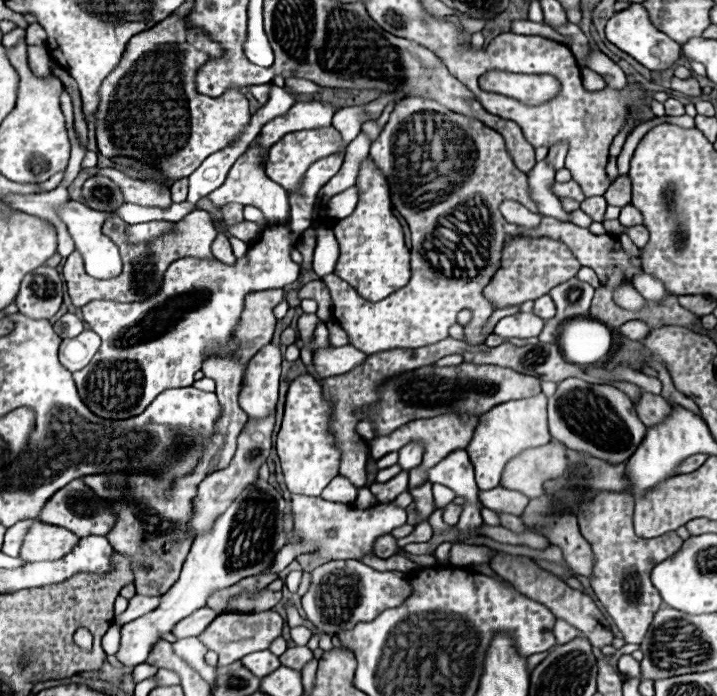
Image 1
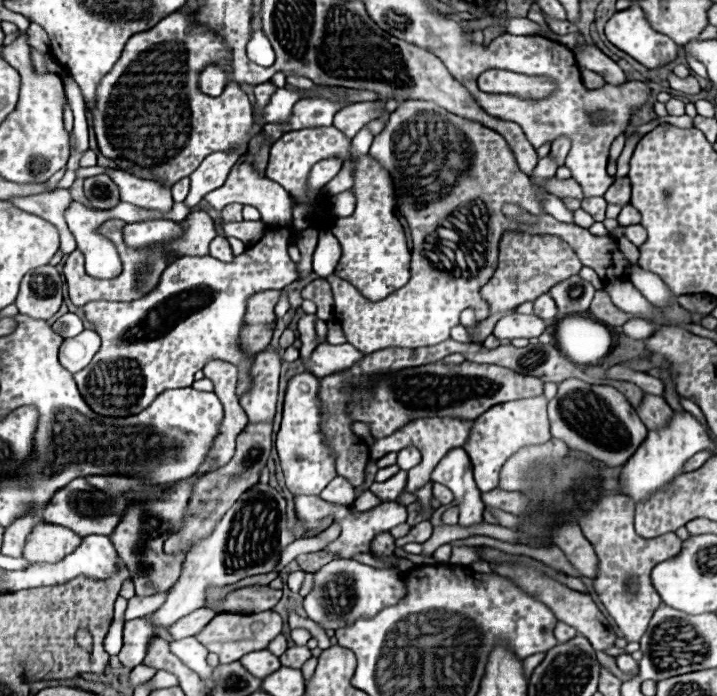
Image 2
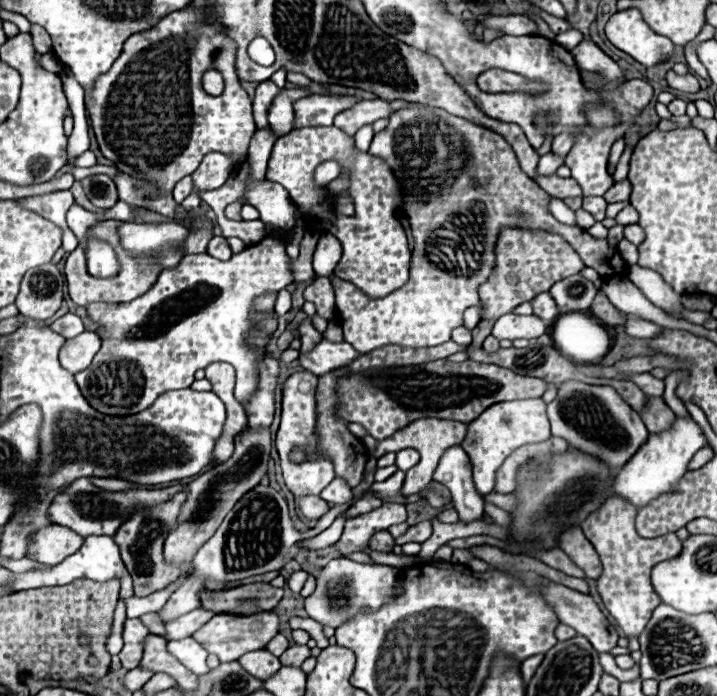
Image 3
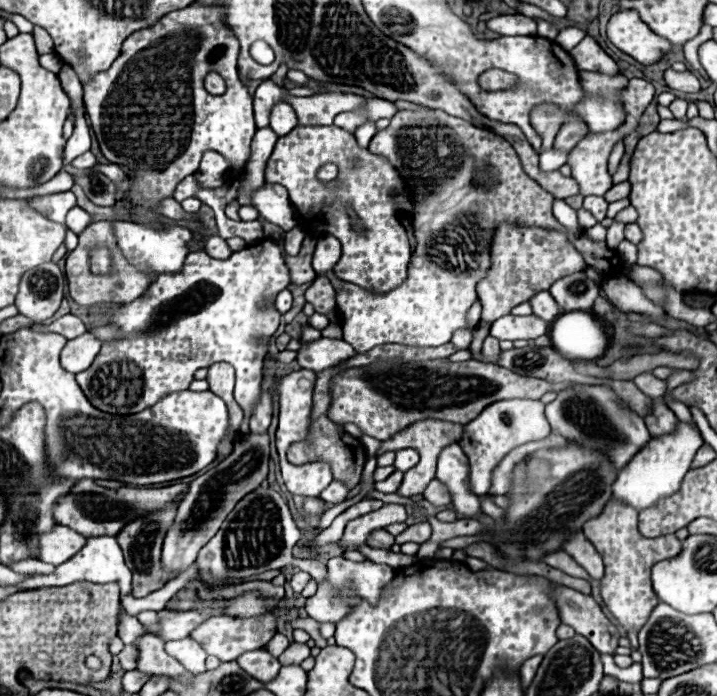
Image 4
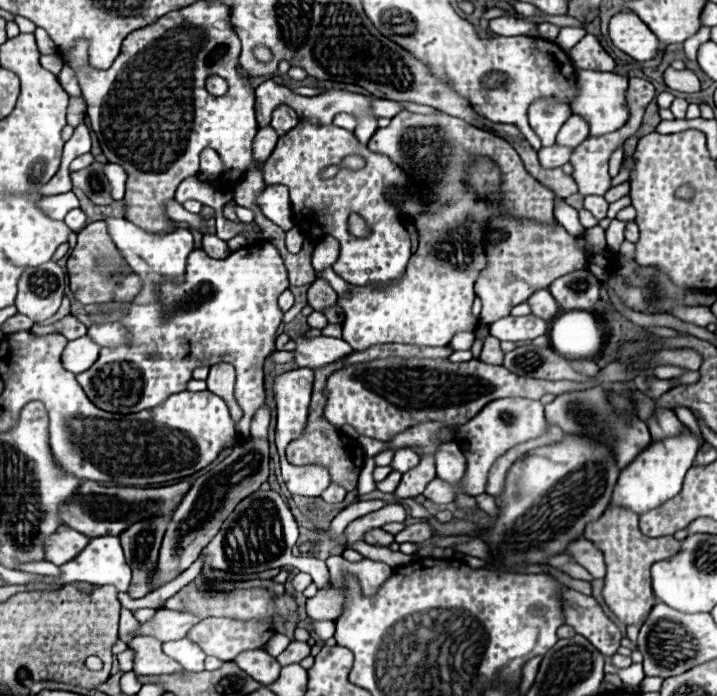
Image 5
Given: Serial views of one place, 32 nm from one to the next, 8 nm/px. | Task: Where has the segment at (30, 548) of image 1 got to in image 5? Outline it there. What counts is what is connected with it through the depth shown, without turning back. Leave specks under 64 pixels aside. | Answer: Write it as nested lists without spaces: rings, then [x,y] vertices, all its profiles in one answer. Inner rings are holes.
[[[62,530],[62,534],[56,534],[46,542],[46,560],[54,562],[56,566],[62,566],[70,560],[74,560],[86,546],[90,538],[84,534],[78,534],[76,530]]]

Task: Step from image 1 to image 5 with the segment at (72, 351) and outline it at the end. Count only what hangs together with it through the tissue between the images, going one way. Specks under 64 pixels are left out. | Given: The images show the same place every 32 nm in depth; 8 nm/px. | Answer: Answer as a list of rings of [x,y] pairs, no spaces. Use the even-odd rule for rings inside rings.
[[[82,336],[78,340],[68,342],[62,354],[62,364],[66,370],[74,374],[82,374],[98,360],[98,356],[100,356],[100,346],[92,342],[88,336]]]

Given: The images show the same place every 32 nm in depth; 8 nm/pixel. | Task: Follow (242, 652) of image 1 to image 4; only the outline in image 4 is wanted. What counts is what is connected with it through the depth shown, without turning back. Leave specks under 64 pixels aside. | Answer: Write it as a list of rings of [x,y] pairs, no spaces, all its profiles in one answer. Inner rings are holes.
[[[266,616],[266,618],[248,618],[248,620],[240,620],[240,618],[208,618],[204,620],[198,628],[194,628],[190,632],[190,638],[196,640],[206,654],[220,658],[222,662],[232,662],[234,658],[238,658],[240,654],[248,652],[248,650],[258,650],[264,648],[270,638],[276,634],[276,618],[274,616]]]

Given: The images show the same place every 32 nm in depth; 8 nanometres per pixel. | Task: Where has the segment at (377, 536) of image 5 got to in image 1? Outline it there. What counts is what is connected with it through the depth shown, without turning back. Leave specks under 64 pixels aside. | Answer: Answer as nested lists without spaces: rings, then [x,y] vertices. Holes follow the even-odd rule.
[[[384,534],[380,536],[376,542],[374,542],[374,556],[378,558],[390,558],[398,552],[398,546],[396,546],[396,540],[390,536],[390,534]]]

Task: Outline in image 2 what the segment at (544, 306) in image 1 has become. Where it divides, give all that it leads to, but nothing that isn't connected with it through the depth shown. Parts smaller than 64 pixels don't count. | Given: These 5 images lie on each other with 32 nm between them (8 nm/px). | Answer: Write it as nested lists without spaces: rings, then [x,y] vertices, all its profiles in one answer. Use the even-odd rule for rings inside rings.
[[[542,294],[542,296],[538,296],[536,300],[534,300],[534,314],[536,316],[540,316],[542,320],[554,320],[556,318],[556,304],[554,304],[554,300],[550,298],[550,294]]]

